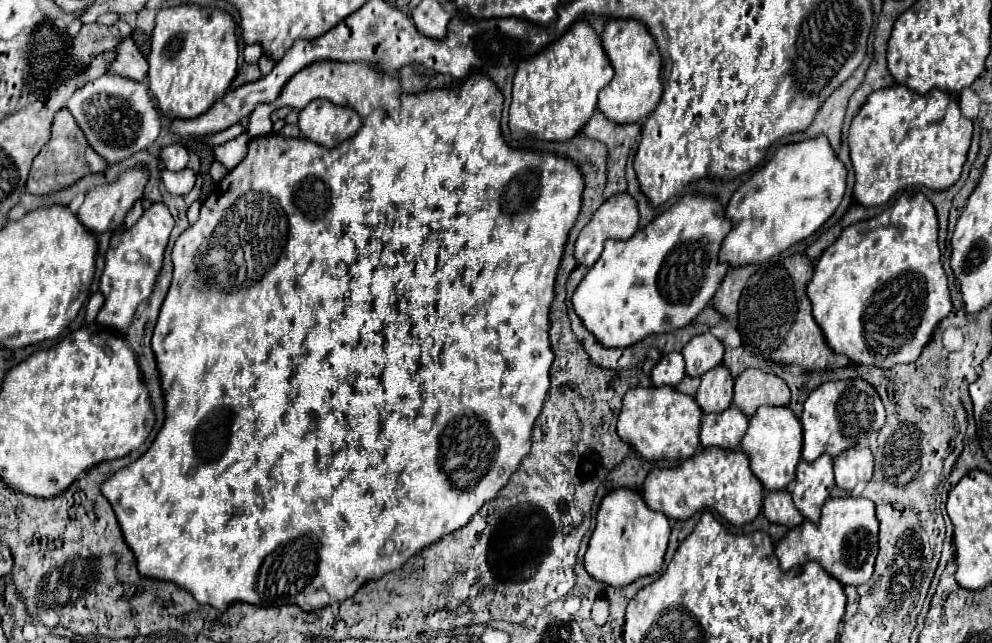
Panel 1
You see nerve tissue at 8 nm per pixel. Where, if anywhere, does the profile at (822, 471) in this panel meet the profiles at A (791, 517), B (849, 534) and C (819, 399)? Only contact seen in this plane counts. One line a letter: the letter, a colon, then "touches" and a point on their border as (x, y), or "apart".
A: touches (795, 504)
B: touches (820, 513)
C: touches (817, 458)

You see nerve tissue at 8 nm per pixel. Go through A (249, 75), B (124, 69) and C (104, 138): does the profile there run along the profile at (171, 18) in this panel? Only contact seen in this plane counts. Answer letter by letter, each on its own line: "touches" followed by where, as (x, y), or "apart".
A: touches (233, 79)
B: touches (148, 68)
C: touches (152, 97)

